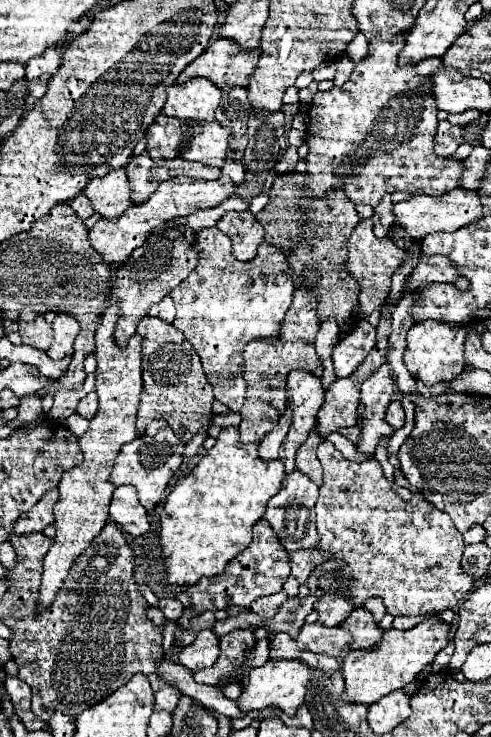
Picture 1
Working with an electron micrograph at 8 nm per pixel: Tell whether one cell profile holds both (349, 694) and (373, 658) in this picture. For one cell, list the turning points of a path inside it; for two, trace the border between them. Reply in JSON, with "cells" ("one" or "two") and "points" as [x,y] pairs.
{"cells":"one","points":[[361,677]]}

